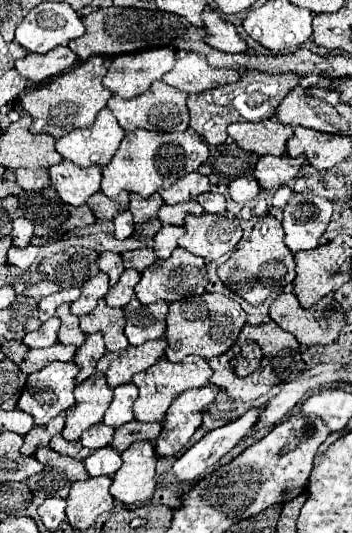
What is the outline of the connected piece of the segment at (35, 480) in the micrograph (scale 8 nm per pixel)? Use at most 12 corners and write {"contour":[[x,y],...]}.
{"contour":[[38,448],[44,470],[32,494],[66,498],[72,482],[90,478],[80,460]]}

